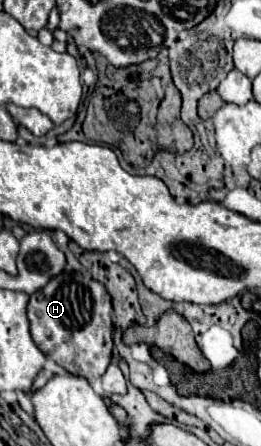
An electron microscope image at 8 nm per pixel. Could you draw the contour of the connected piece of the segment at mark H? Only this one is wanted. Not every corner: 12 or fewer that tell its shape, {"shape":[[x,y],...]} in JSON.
{"shape":[[79,271],[31,295],[35,345],[89,383],[111,363],[111,295]]}

